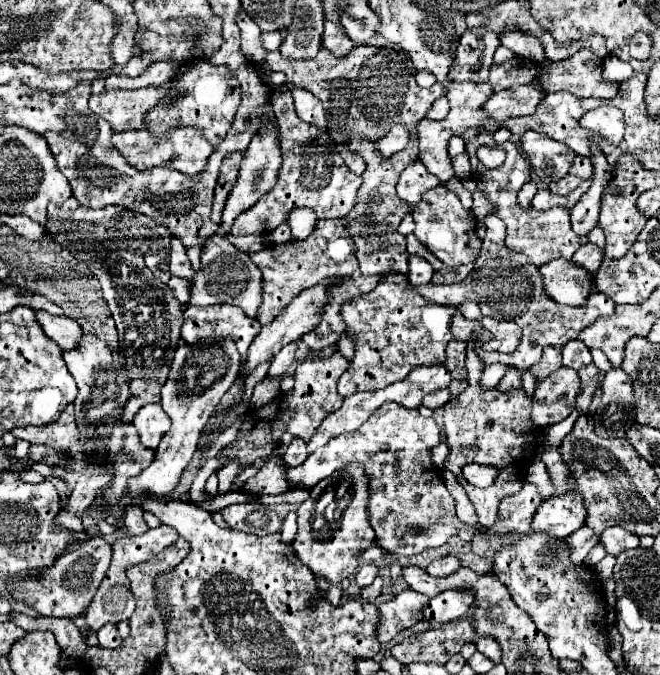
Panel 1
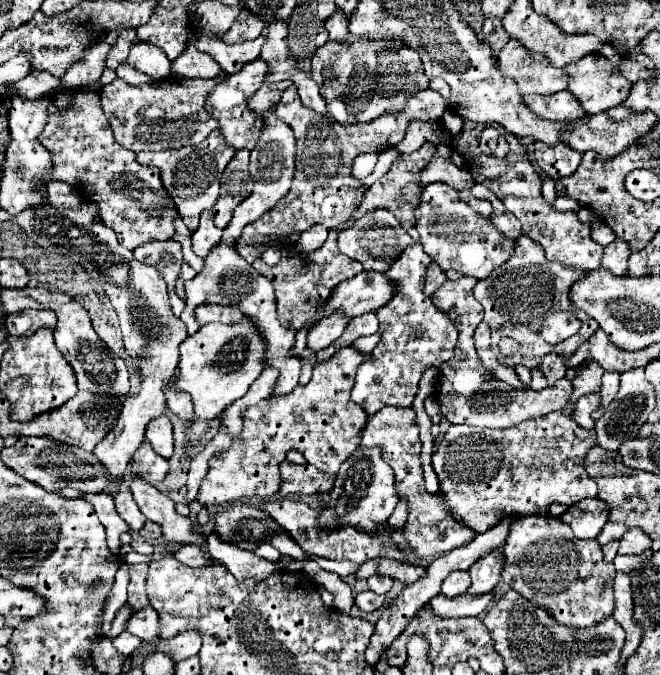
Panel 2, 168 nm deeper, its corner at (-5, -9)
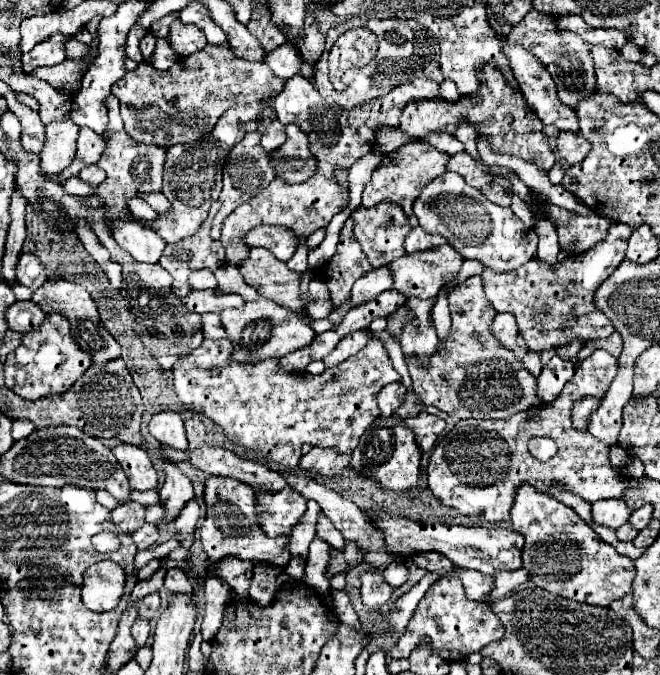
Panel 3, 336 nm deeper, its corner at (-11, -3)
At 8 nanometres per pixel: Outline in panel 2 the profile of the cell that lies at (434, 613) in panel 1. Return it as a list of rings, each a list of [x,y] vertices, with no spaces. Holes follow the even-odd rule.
[[[491,552],[481,556],[467,572],[471,576],[471,586],[467,594],[487,594],[495,588],[495,584],[501,578],[501,566],[503,566],[503,554],[501,552]]]

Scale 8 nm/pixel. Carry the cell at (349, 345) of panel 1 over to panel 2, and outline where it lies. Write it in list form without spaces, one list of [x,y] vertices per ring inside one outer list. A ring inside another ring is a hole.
[[[375,333],[373,336],[365,336],[365,338],[357,338],[357,340],[351,344],[351,348],[361,350],[363,354],[369,354],[369,352],[373,352],[373,348],[377,346],[377,342],[380,342],[380,339],[379,333]]]

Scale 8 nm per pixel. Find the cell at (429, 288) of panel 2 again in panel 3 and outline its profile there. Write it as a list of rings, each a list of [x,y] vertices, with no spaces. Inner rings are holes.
[[[443,244],[439,248],[431,248],[425,252],[415,252],[415,254],[405,254],[399,260],[391,262],[391,272],[395,272],[395,290],[403,292],[405,296],[417,296],[417,298],[435,298],[437,292],[451,282],[463,264],[463,256],[459,256],[459,252],[455,252],[455,248],[451,244]]]

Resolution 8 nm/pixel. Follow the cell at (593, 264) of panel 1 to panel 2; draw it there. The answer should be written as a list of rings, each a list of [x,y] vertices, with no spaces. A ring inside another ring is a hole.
[[[615,240],[609,246],[605,246],[601,266],[617,276],[623,276],[627,270],[627,258],[629,258],[629,246],[625,246],[625,242],[621,240]]]

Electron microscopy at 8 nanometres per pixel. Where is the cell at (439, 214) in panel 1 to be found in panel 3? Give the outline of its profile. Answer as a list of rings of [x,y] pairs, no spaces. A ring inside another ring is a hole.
[[[445,172],[431,180],[421,196],[413,204],[413,212],[419,226],[425,232],[435,232],[447,238],[447,242],[465,258],[475,258],[483,266],[497,272],[507,272],[523,266],[537,252],[537,234],[527,228],[511,208],[497,206],[489,202],[477,188],[469,186],[463,176],[455,172]]]

